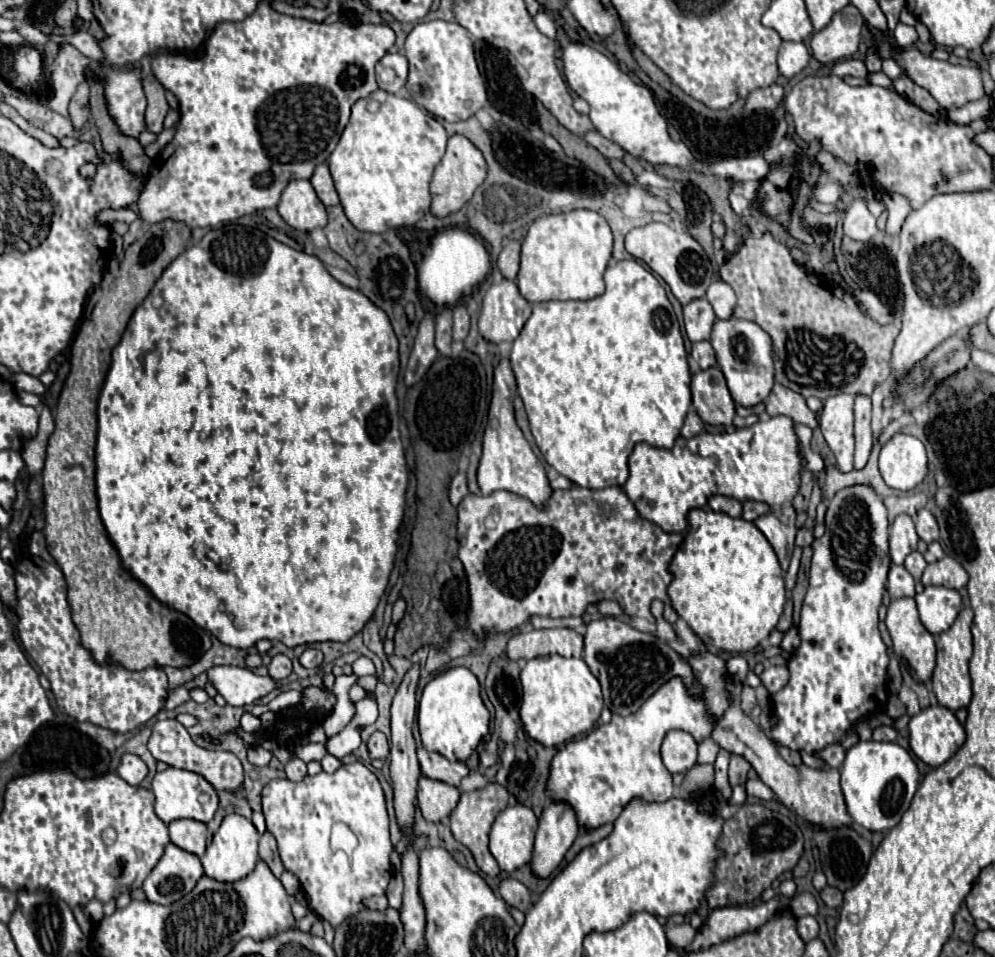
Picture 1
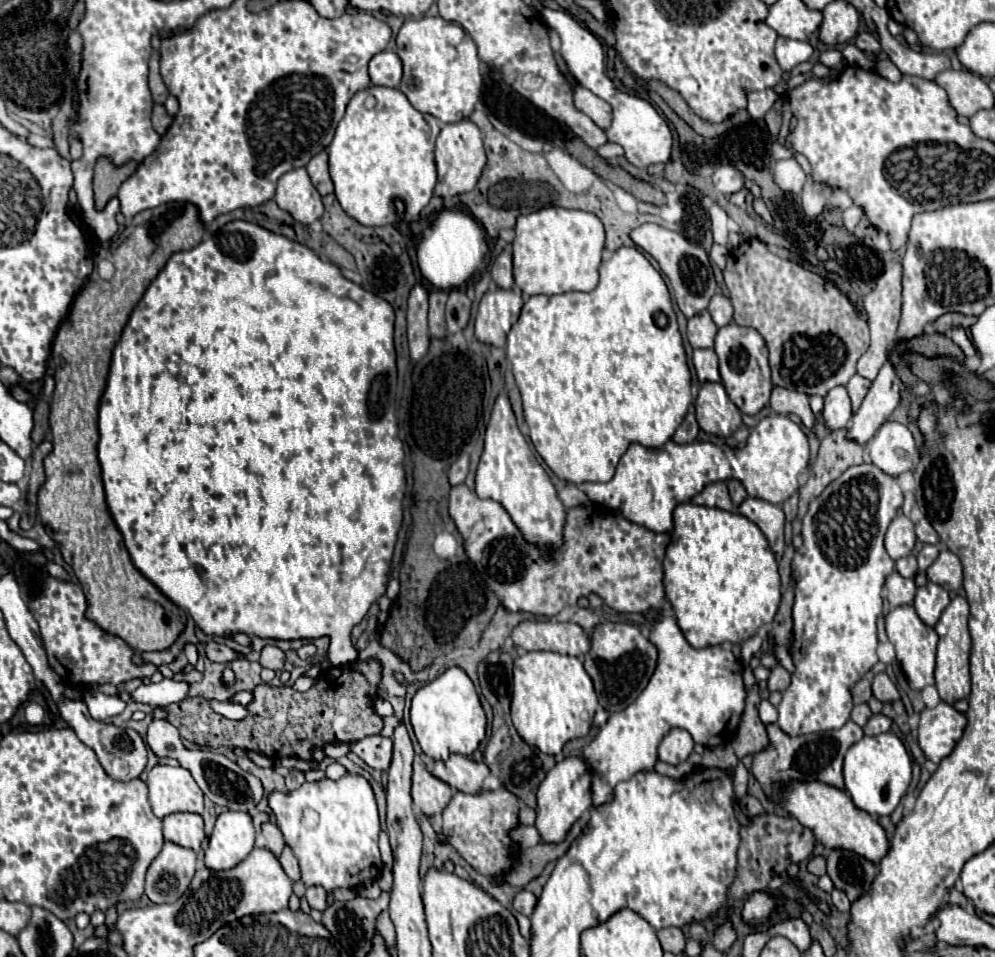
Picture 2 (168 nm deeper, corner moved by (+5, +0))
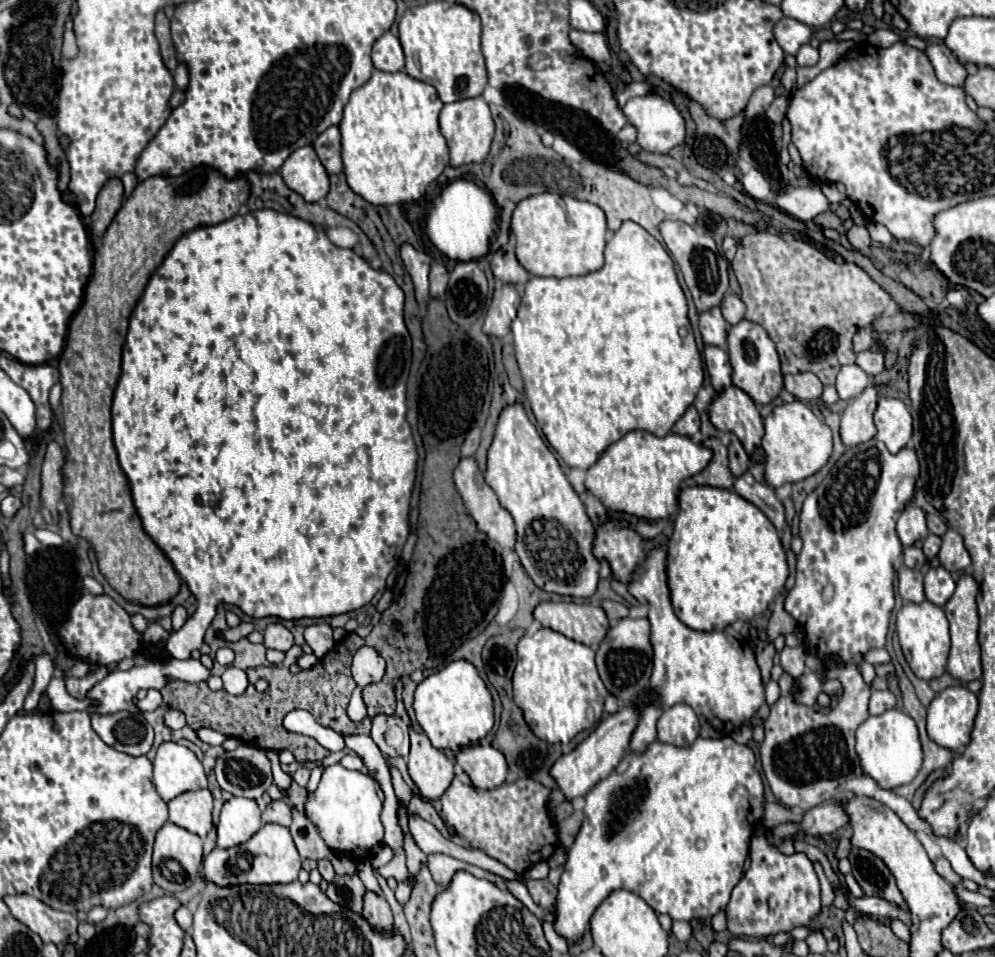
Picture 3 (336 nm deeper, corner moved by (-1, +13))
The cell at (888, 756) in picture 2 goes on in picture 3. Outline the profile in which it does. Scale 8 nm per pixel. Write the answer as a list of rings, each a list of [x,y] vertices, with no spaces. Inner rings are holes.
[[[890,708],[880,716],[868,716],[856,730],[856,752],[860,764],[868,776],[872,776],[882,788],[898,788],[916,778],[922,766],[922,746],[918,738],[916,722],[910,714]]]

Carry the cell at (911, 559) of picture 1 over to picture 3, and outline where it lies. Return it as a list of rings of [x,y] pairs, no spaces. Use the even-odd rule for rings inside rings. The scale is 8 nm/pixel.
[[[908,546],[904,548],[904,564],[914,570],[922,570],[926,566],[926,556],[920,546]]]

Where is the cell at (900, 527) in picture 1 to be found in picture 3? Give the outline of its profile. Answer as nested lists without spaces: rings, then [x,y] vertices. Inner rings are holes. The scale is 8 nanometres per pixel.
[[[908,506],[900,520],[898,520],[898,536],[900,536],[900,542],[904,546],[912,546],[912,544],[918,544],[922,542],[930,532],[926,528],[926,514],[922,508],[918,506]]]

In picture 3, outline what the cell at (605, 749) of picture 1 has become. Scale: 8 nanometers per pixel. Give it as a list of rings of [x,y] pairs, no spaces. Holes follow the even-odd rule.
[[[656,546],[648,550],[644,562],[634,570],[634,578],[628,582],[628,592],[640,602],[648,604],[648,620],[652,624],[652,648],[654,670],[650,688],[658,694],[660,706],[644,706],[640,722],[634,730],[630,750],[644,752],[650,742],[656,740],[656,720],[664,706],[678,702],[688,704],[694,712],[704,716],[720,734],[730,734],[738,726],[750,722],[758,708],[766,702],[760,668],[754,658],[754,648],[748,638],[736,632],[732,626],[714,632],[698,632],[680,622],[670,604],[670,590],[666,582],[666,548]]]

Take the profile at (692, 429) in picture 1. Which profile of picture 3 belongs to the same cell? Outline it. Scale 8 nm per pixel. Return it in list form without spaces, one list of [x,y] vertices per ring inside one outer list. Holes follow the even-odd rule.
[[[690,406],[686,410],[686,414],[674,424],[672,432],[680,434],[680,436],[688,436],[688,438],[696,438],[698,436],[698,432],[700,432],[700,416],[698,416],[694,406]]]

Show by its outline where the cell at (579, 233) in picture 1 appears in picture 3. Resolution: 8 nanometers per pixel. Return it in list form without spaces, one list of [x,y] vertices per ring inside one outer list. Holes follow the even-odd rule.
[[[536,194],[518,202],[512,214],[516,236],[516,258],[534,276],[582,276],[600,270],[604,264],[607,219],[604,212],[584,200],[560,194]]]

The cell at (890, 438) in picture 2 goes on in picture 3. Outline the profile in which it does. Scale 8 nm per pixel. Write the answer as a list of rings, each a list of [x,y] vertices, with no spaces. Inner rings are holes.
[[[888,396],[878,398],[874,424],[878,430],[876,438],[882,440],[892,454],[904,448],[912,436],[912,416],[906,404],[898,398],[888,398]]]

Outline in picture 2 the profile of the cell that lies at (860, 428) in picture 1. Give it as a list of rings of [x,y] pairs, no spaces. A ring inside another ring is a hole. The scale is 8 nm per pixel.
[[[854,375],[850,379],[850,383],[846,385],[846,389],[848,389],[848,395],[852,399],[852,409],[858,411],[858,407],[862,405],[862,399],[866,397],[866,393],[870,389],[870,381],[864,379],[864,377],[860,377],[860,375]]]

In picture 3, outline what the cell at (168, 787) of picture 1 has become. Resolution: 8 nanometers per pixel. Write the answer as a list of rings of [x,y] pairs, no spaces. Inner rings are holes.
[[[162,742],[154,758],[154,786],[164,802],[182,792],[206,788],[206,774],[192,750],[176,742]]]

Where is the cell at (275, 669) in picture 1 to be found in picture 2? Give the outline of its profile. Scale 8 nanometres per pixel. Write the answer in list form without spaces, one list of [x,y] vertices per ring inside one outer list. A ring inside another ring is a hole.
[[[266,645],[262,649],[262,657],[260,657],[260,665],[262,667],[268,667],[272,671],[282,671],[284,661],[286,661],[286,657],[276,645]]]

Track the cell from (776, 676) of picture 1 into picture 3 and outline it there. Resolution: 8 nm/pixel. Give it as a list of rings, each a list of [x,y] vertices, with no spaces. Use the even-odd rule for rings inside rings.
[[[784,646],[784,650],[780,652],[780,666],[784,668],[784,672],[788,672],[790,676],[798,678],[804,672],[804,660],[806,660],[806,648],[804,646]]]

